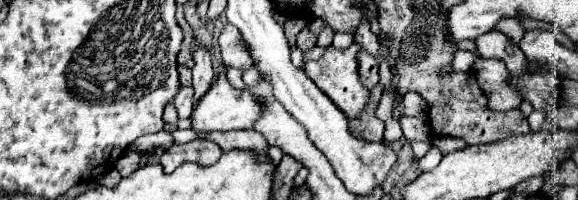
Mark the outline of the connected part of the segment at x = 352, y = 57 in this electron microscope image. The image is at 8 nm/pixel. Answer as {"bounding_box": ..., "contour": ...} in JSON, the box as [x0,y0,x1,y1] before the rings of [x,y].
{"bounding_box":[304,43,370,117],"contour":[[[358,43],[350,45],[348,49],[336,49],[334,45],[328,45],[324,55],[318,61],[308,61],[304,65],[306,75],[346,113],[346,117],[358,117],[370,95],[370,91],[360,83],[360,75],[358,75],[356,55],[360,51],[362,51],[362,47]]]}

